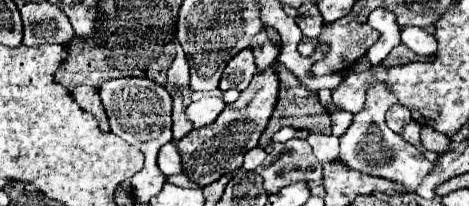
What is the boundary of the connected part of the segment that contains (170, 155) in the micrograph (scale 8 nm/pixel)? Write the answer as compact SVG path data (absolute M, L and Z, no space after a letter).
M169 142L167 146L163 146L163 150L159 150L159 158L157 158L157 164L159 164L159 170L165 174L165 176L171 176L171 174L181 174L181 158L179 158L179 152L175 148L175 142Z

